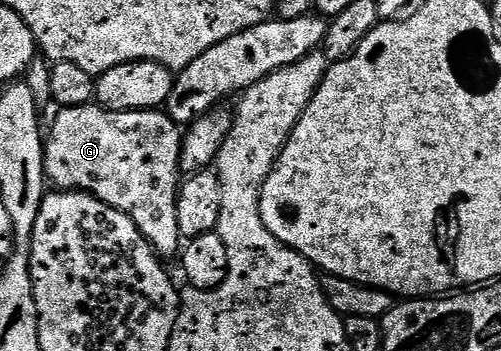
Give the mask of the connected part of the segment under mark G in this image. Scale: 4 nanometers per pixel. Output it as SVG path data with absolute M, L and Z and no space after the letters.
M97 103L81 105L80 107L62 107L57 110L58 114L54 117L54 126L49 126L48 136L44 141L44 152L46 155L46 180L55 190L58 191L77 191L79 193L90 193L96 199L100 199L104 203L108 203L108 207L116 207L120 211L124 211L124 215L128 215L132 219L132 223L136 223L136 227L140 227L140 231L149 239L153 245L155 253L159 258L167 259L179 252L180 242L183 240L180 235L180 227L176 223L176 203L178 202L178 186L180 184L180 166L182 163L182 139L183 130L174 122L171 117L164 111L156 109L133 109L132 111L112 111L111 109L103 109Z

